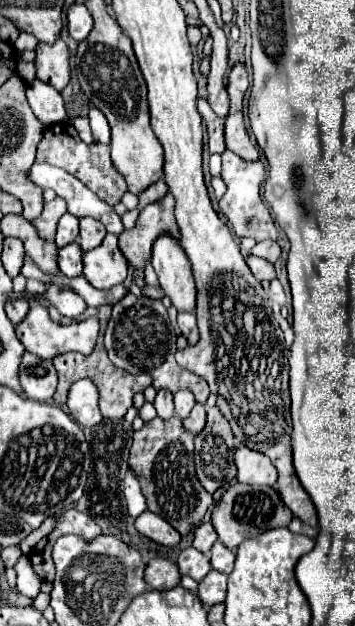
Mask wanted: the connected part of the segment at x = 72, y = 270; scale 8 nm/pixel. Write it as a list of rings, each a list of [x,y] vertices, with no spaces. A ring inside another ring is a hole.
[[[77,242],[67,244],[63,248],[59,248],[59,258],[57,258],[57,266],[65,276],[79,276],[83,270],[83,250]]]

